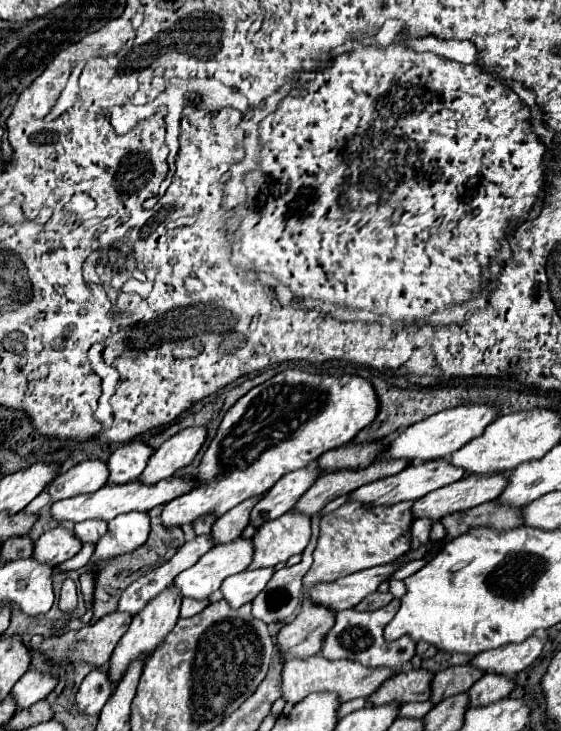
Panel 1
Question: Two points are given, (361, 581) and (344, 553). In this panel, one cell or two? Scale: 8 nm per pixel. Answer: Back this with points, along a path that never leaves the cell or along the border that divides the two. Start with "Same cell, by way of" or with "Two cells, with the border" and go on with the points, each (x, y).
Two cells, with the border (311, 597), (311, 591), (321, 583), (335, 582), (340, 578), (360, 572), (360, 570), (366, 570), (366, 568), (377, 565), (386, 565), (395, 561)

